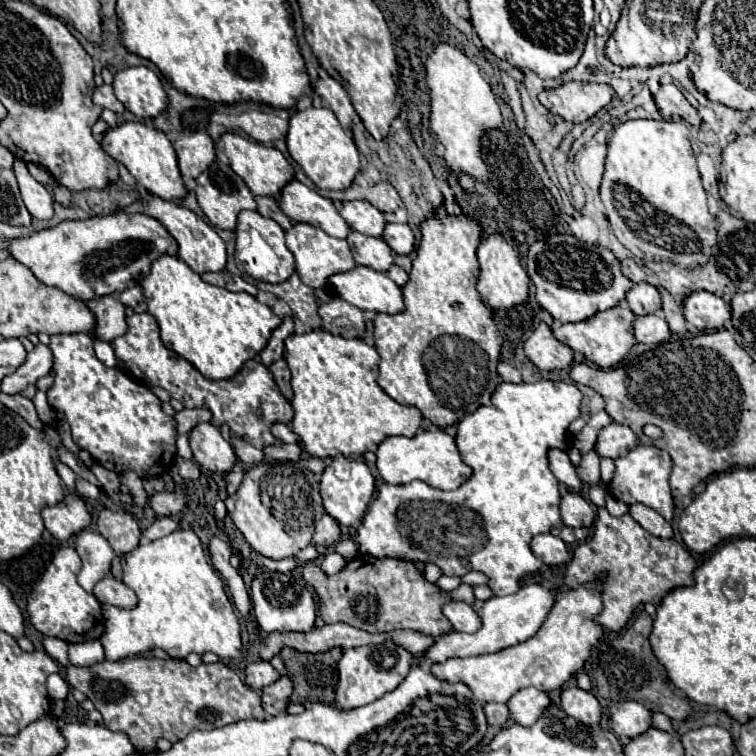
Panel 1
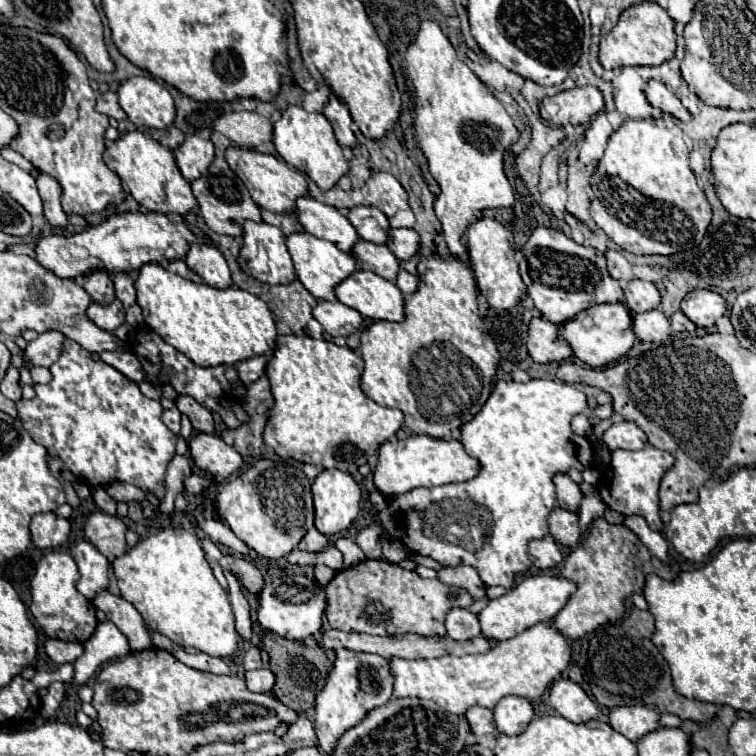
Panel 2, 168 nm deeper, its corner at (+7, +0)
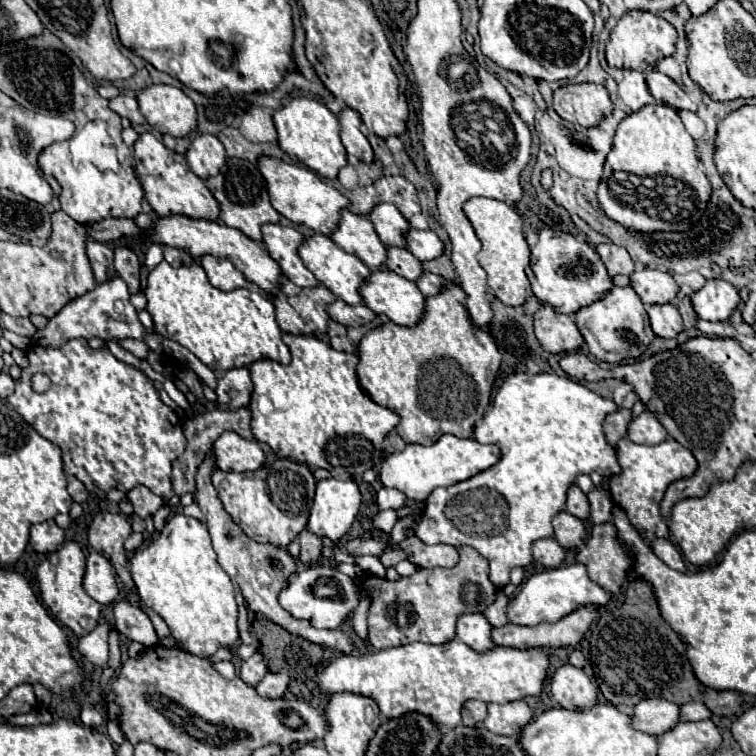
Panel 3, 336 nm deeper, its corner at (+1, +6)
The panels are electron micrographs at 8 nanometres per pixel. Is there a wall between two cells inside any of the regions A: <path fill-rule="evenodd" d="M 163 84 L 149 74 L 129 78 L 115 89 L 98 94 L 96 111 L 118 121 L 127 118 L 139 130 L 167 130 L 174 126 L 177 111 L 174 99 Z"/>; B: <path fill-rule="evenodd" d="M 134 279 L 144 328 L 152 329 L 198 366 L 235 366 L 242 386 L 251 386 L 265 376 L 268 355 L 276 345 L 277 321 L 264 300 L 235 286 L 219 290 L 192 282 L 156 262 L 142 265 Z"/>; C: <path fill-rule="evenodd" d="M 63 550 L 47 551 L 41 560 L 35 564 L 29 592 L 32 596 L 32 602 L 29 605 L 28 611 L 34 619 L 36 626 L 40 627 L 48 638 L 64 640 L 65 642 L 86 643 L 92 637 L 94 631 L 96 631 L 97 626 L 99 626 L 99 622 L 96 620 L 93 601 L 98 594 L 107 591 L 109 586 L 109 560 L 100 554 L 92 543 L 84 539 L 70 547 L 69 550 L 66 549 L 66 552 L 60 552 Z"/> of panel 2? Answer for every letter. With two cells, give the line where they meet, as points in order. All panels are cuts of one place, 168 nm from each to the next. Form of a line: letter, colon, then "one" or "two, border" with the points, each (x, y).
A: two, border (115, 88), (118, 103), (127, 117)
B: two, border (267, 356), (265, 354), (254, 355), (234, 365)
C: two, border (69, 549), (79, 573), (75, 587), (92, 601)

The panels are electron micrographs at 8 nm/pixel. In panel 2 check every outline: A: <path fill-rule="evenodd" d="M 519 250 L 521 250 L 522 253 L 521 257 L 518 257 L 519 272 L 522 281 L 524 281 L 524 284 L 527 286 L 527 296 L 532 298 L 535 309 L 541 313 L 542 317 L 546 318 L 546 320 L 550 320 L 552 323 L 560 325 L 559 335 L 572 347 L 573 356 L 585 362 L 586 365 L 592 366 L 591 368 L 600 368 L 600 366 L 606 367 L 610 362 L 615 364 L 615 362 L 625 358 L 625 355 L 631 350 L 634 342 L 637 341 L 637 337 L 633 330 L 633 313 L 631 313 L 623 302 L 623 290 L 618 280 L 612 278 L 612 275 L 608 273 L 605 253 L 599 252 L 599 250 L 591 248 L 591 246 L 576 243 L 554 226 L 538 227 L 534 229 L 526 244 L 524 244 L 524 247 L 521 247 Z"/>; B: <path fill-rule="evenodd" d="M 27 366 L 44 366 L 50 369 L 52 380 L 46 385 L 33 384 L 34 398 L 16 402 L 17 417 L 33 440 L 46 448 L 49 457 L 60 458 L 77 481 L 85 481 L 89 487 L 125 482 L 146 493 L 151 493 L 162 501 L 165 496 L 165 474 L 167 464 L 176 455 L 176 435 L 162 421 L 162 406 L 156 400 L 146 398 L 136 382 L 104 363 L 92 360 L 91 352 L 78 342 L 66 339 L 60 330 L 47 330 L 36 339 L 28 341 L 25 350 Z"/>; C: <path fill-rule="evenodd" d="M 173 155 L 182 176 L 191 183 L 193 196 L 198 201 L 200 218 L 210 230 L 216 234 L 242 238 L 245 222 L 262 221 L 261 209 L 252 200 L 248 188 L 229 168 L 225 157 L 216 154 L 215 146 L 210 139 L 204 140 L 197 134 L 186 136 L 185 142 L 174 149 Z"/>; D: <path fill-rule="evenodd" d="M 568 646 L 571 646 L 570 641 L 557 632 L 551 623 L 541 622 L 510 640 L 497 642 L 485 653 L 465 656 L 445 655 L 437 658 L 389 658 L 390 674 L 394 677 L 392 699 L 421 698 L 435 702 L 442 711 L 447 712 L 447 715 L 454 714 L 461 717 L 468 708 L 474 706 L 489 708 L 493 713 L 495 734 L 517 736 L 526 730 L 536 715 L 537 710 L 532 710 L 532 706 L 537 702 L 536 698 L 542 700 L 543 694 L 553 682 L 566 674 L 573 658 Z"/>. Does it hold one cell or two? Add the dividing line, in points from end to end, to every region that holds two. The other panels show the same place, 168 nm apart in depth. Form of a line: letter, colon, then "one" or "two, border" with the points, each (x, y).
A: two, border (622, 301), (596, 303), (579, 311), (560, 325)
B: two, border (66, 339), (63, 342), (59, 355), (49, 367)
C: two, border (217, 155), (207, 171), (190, 182)
D: two, border (534, 702), (517, 695), (505, 695), (491, 709)

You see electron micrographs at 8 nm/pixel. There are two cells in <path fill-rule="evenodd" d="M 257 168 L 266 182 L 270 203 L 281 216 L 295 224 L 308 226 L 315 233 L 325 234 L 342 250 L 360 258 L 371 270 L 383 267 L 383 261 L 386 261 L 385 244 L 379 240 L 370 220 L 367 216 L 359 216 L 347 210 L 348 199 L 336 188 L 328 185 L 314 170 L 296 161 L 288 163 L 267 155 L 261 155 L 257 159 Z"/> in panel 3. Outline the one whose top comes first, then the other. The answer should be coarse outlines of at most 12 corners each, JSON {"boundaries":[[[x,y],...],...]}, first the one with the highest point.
{"boundaries":[[[296,161],[257,168],[281,216],[330,237],[349,206]],[[342,210],[330,239],[371,270],[385,244],[367,216]]]}

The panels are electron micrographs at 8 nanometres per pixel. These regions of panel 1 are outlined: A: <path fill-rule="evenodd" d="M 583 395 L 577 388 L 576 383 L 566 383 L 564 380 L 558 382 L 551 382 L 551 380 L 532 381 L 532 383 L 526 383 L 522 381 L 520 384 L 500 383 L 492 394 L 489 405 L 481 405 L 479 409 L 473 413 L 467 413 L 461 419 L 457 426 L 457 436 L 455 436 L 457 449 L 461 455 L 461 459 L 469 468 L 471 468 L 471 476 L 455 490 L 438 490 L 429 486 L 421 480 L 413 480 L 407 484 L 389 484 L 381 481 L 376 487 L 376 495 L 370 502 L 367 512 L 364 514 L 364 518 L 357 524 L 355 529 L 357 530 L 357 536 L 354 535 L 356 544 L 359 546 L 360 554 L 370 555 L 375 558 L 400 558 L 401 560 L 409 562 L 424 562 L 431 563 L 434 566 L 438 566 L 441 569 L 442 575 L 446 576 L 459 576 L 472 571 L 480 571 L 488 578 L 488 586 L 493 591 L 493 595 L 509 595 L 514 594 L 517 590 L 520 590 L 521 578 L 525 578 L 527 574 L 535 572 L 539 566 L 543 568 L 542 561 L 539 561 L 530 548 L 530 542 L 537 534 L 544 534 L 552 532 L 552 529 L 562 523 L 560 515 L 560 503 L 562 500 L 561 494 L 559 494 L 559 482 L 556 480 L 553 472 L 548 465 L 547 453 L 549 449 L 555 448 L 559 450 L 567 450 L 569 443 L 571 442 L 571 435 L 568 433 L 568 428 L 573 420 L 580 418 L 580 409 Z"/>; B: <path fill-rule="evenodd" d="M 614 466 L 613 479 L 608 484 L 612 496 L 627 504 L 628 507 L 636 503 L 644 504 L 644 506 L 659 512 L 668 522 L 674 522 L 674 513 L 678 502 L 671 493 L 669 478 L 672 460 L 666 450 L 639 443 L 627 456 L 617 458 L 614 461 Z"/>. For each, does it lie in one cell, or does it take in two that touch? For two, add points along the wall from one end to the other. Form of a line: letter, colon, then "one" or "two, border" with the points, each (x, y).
A: one
B: one

